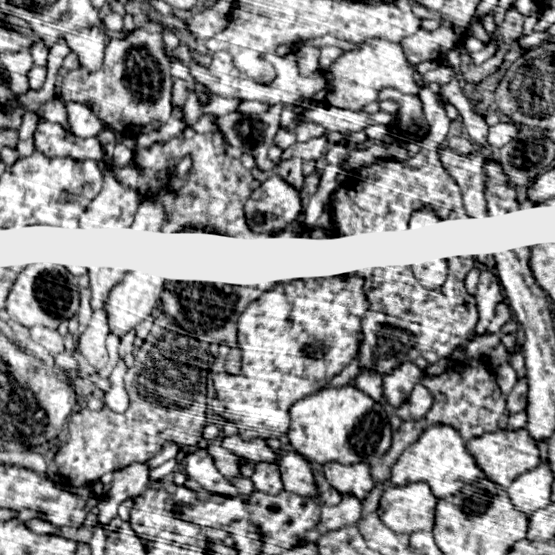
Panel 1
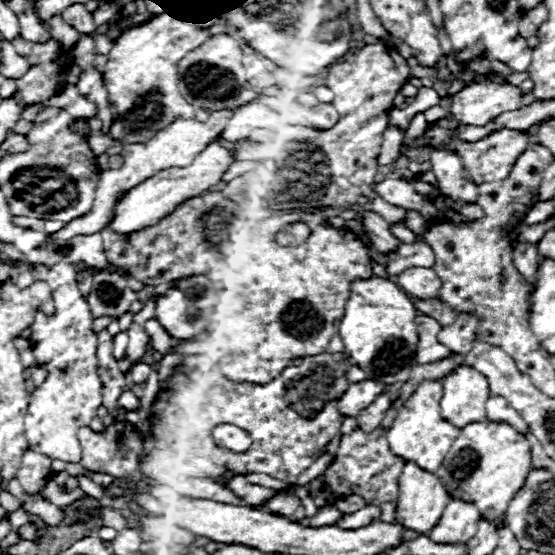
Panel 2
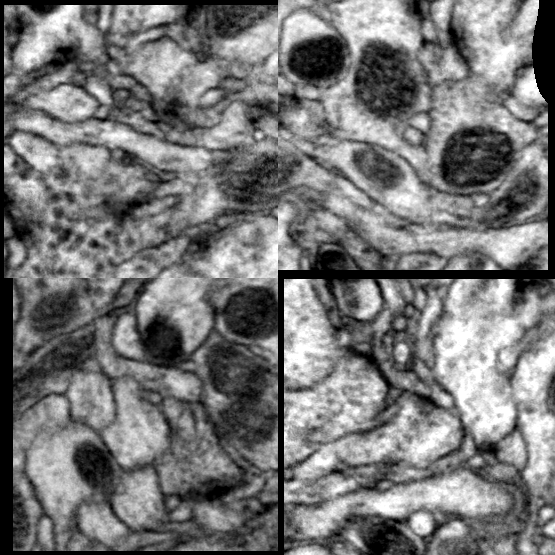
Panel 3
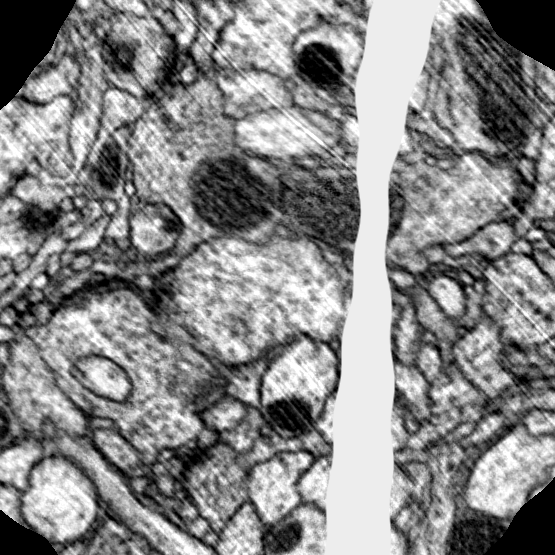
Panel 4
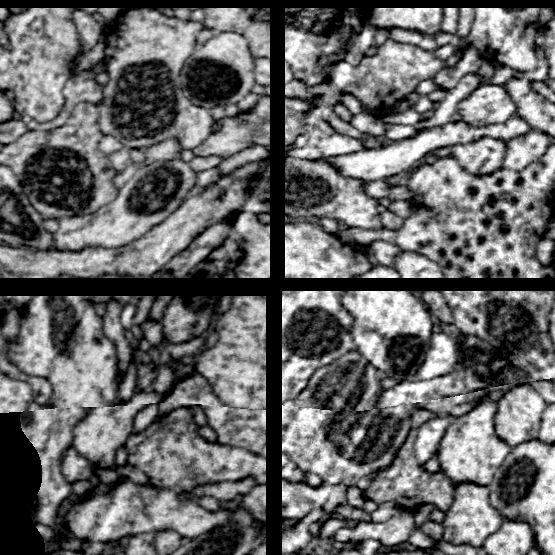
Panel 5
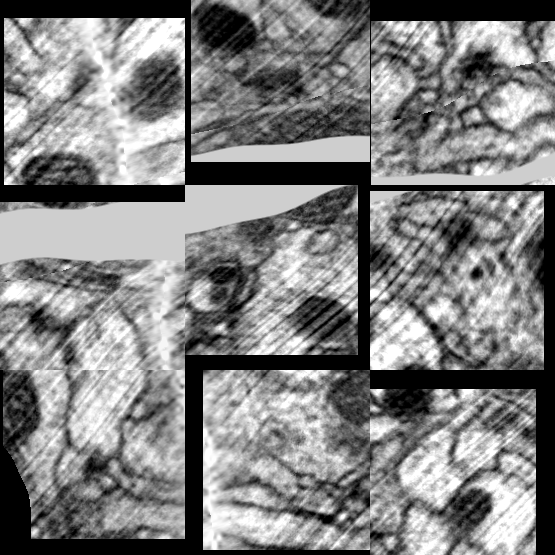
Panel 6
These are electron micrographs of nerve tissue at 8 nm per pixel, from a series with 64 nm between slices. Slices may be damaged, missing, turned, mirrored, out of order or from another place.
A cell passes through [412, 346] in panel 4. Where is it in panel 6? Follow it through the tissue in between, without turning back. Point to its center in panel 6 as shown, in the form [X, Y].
[340, 130]

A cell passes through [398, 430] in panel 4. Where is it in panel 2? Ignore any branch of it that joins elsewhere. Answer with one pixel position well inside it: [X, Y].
[430, 351]

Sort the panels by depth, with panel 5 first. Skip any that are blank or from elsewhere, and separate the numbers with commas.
5, 3, 6, 2, 1, 4

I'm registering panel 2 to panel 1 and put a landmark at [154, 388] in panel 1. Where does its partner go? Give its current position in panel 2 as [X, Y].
[307, 153]

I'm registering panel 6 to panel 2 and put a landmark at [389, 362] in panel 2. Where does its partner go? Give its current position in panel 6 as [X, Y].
[404, 402]

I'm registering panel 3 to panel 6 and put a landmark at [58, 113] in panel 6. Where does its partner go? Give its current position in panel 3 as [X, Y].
[483, 86]

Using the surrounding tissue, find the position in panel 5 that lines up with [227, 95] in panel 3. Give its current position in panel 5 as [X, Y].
[330, 100]

